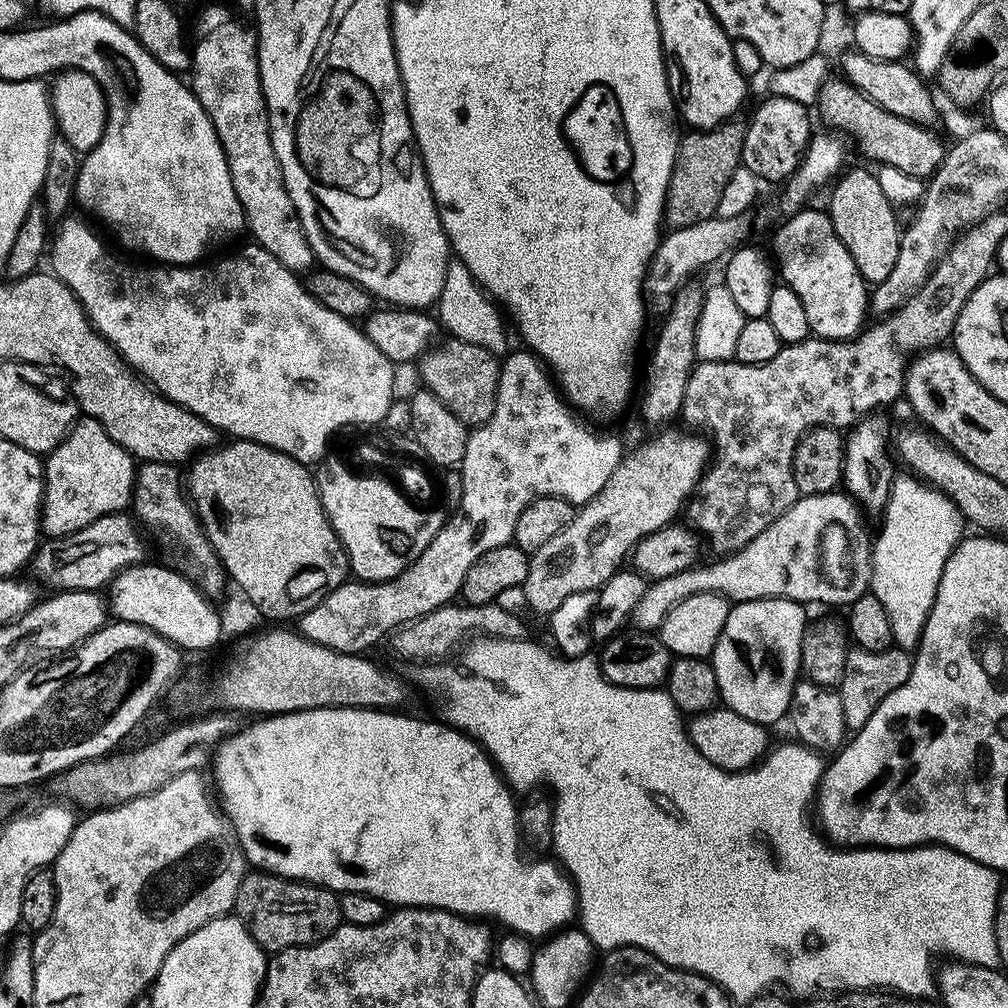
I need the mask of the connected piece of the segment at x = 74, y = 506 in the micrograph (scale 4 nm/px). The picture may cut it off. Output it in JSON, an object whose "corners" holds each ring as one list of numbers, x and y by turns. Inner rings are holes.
{"corners":[[81,415,53,452,47,453,44,466,44,506,40,514,42,532,48,538,63,538,72,532,90,526,106,514,123,512,132,503,132,492,136,488,137,461,118,442,106,434,106,430,95,420]]}

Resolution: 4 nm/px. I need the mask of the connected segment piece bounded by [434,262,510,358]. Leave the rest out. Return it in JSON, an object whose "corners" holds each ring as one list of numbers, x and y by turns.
{"corners":[[449,263,446,278,442,282,440,298,434,305,434,312,438,317,439,327,444,332,448,331,447,335,451,339,482,346,482,350,490,350,498,358,503,357,509,351,510,345,508,345,507,338,504,337,505,317,502,315,501,309,495,299,477,284,464,264]]}

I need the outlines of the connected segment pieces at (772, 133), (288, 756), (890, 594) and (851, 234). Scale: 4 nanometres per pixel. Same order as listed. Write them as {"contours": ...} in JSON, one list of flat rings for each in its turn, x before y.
{"contours":[[[769,95,756,108,752,121,747,121,742,142,740,163,743,168,750,170,757,180,779,185,787,182,796,172,808,142,814,135,812,120,808,117,809,105,798,102,794,98,782,98]],[[311,708,301,712,281,712,279,714,268,714,257,724,241,727,240,731,232,733,224,738,223,744,216,750,216,755,210,761,211,771,215,771,218,776,218,800,222,805,222,811,232,823,232,829,236,832,236,837,240,843,240,848,244,852,244,859,253,869,271,872,274,876,287,876,289,880,303,880,310,884,319,884,332,889,337,894,346,892,365,892,371,896,376,896,384,901,388,906,403,906,406,908,445,908,447,912,455,912,458,916,469,918,483,918,485,921,501,920,505,924,505,929,511,930,518,935,529,938,547,938,571,925,578,916,578,905,576,902,576,885,572,883,567,872,563,871,559,863,548,860,536,860,533,864,527,864,524,856,520,853,522,845,522,833,520,831,520,817,518,815,518,800,513,789,509,788,504,777,501,776,499,768,492,763,491,756,476,743,470,736,464,735,457,728,451,727,443,722,435,724,432,720,415,720,412,716,400,716,396,710,377,710,374,708]],[[912,474,905,475,893,479,888,506,882,513,884,525,874,536,870,590,890,614,893,645,912,650,920,643,946,558,965,535,966,521,950,497]],[[850,168,835,181,837,184,832,188,832,197,828,200,826,211,834,222,834,234,838,234,838,238,842,238,842,246,850,250,850,258,854,258,854,266,858,266,858,274,862,274,862,278,869,285,875,286,886,282,890,270,894,270,898,259,902,224,896,221,897,209,886,198,886,194,882,194,879,175,875,171,867,172,864,168]]]}

